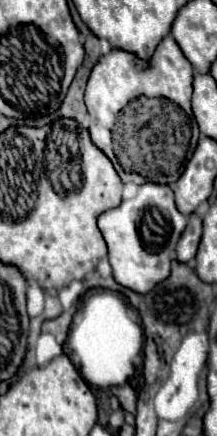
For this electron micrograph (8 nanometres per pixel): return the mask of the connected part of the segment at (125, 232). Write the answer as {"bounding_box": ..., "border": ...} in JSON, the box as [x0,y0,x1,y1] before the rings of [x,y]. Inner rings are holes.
{"bounding_box":[99,184,187,294],"border":[[[143,184],[135,198],[123,200],[119,208],[103,212],[99,216],[99,230],[109,248],[115,282],[137,294],[149,294],[159,282],[167,280],[185,226],[187,218],[175,208],[173,190],[161,184]]]}

